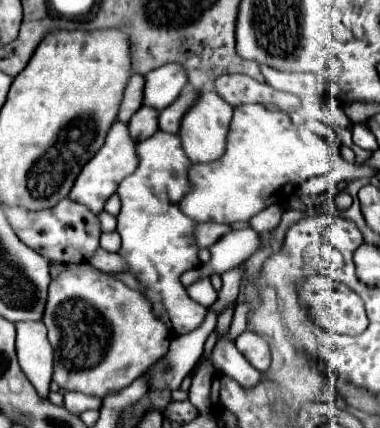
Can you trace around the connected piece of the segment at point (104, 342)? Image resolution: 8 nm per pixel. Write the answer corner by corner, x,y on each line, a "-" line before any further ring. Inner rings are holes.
89,263
67,265
67,269
51,281
43,323
49,329
49,341
55,349
53,381
65,391
81,391
95,397
105,397
111,391
131,385
167,353
171,341
169,329
155,317
149,299
141,295
141,291
129,289
121,279
111,277

